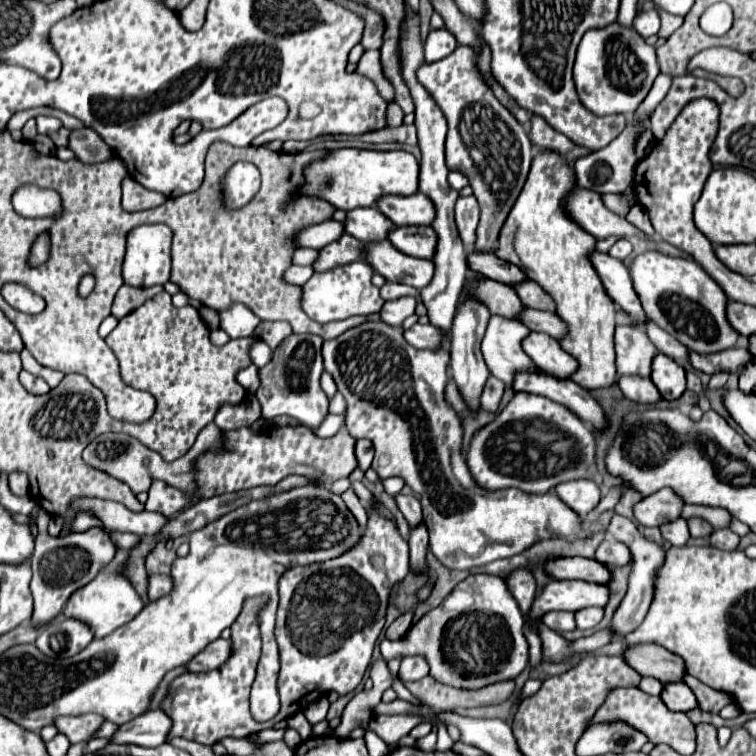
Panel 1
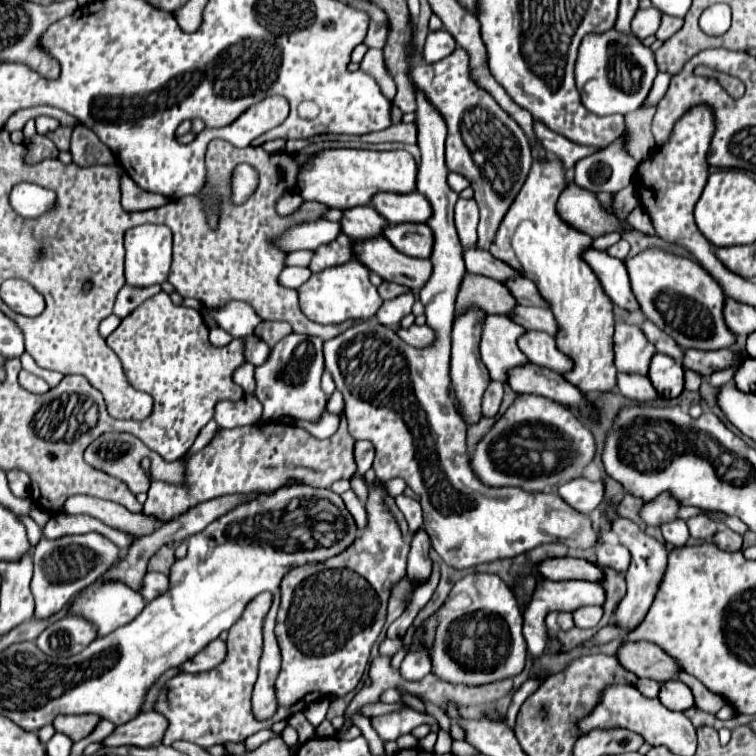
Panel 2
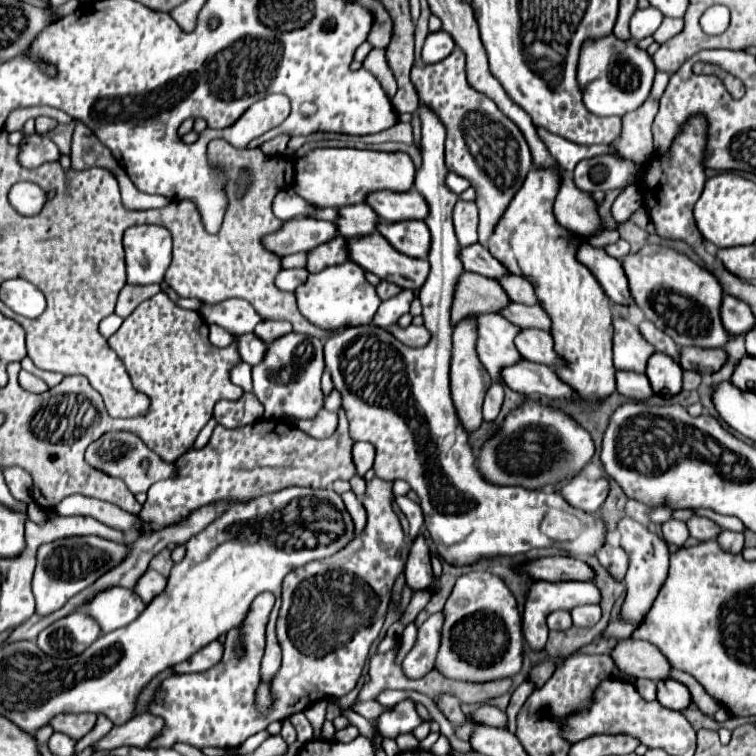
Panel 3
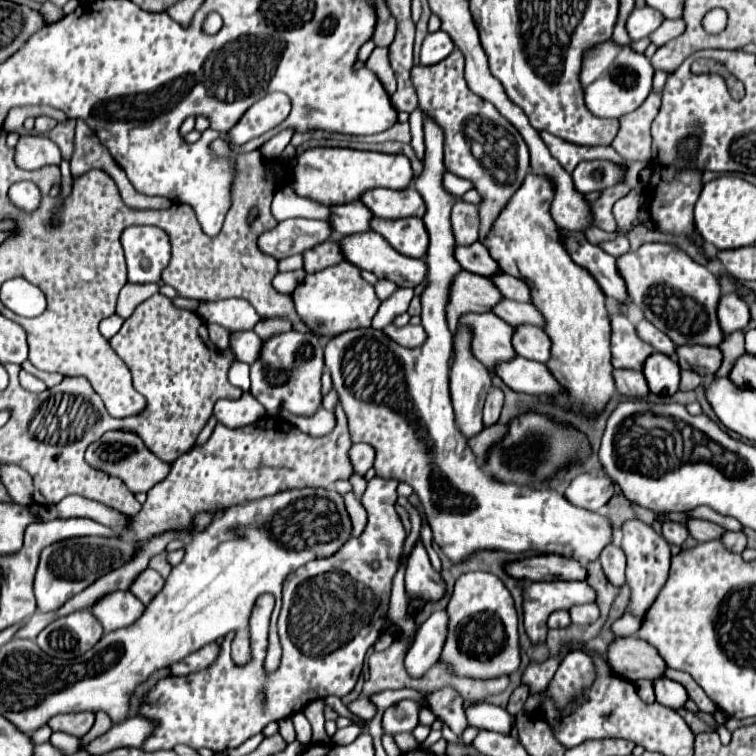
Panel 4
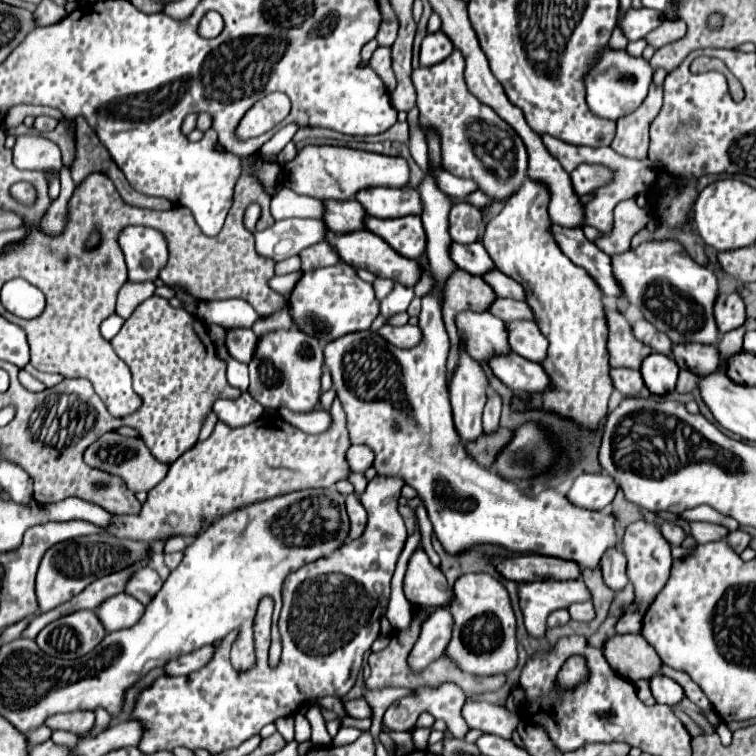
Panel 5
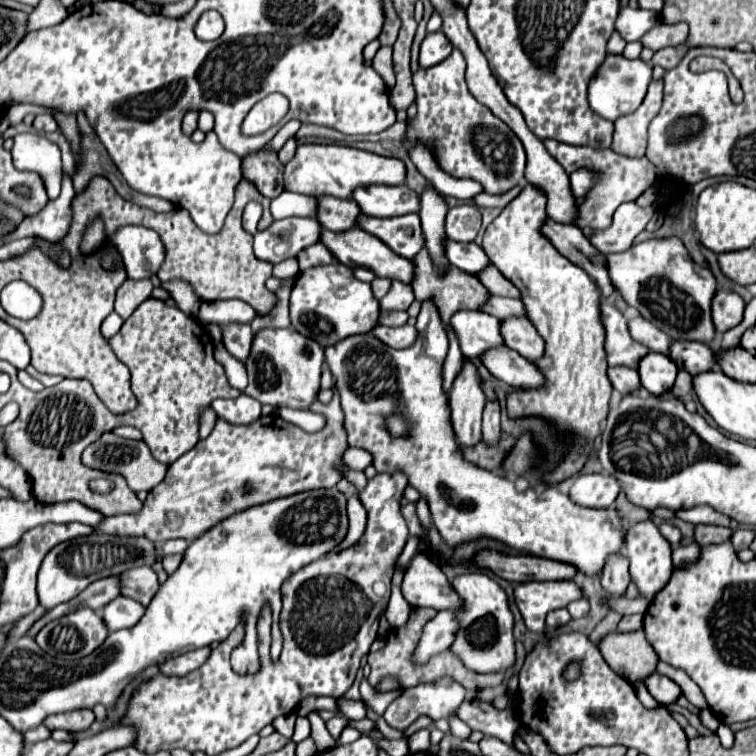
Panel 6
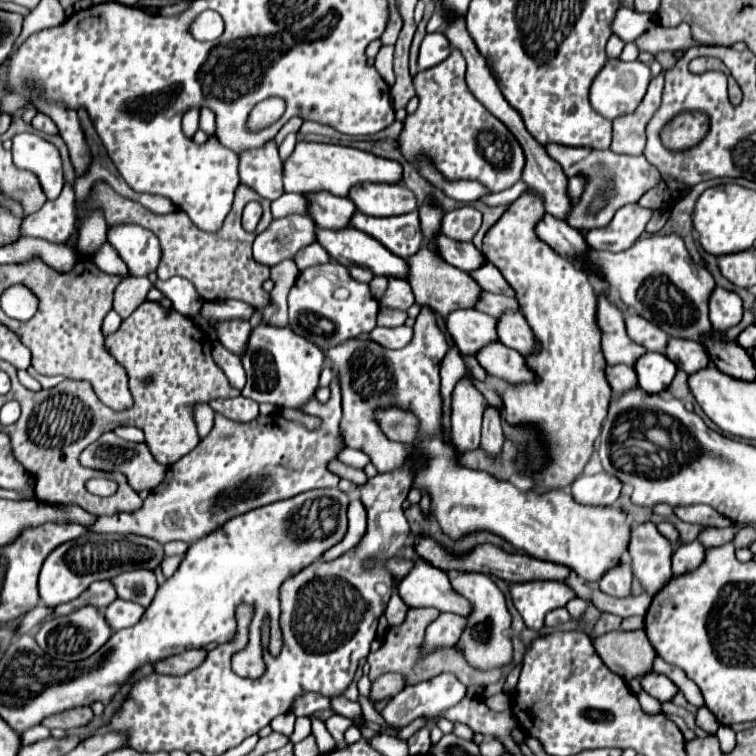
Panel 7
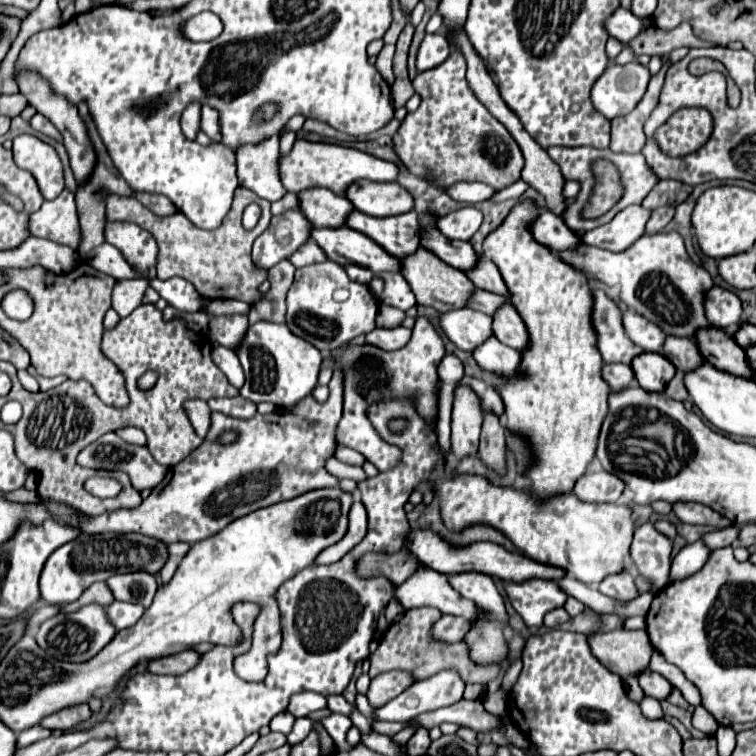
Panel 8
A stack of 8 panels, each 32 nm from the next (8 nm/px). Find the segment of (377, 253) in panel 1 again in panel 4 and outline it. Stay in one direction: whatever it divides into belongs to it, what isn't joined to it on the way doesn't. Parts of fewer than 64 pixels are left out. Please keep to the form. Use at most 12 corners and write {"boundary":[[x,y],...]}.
{"boundary":[[378,232],[340,238],[342,254],[402,288],[420,286],[424,260],[398,254]]}

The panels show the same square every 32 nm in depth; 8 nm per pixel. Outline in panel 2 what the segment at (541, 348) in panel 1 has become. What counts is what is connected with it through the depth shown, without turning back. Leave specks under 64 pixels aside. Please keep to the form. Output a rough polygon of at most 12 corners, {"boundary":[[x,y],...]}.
{"boundary":[[530,330],[518,346],[532,364],[560,376],[574,368],[546,332]]}

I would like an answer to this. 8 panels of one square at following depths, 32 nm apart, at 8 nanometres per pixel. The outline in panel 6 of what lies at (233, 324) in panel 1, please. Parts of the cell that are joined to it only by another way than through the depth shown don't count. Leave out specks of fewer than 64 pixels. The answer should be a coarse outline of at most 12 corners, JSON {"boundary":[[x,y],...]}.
{"boundary":[[242,300],[202,302],[204,324],[252,324],[256,312]]}

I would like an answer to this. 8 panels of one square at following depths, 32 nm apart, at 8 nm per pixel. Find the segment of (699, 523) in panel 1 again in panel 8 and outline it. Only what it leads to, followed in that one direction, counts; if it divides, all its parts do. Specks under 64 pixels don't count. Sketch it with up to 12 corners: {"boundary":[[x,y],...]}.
{"boundary":[[738,526],[714,530],[702,542],[714,550],[734,544]]}

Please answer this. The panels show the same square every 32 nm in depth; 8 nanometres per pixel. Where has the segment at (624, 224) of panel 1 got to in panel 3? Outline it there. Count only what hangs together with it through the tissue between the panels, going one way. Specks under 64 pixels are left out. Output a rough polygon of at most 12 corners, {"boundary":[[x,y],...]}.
{"boundary":[[562,172],[556,220],[576,234],[602,230],[598,202]]}

